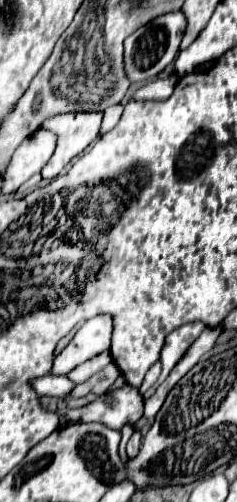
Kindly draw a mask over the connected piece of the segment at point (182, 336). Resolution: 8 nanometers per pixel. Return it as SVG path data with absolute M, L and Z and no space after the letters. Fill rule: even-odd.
M194 321L190 325L182 325L178 327L176 331L172 331L162 347L162 353L160 353L160 361L162 361L162 375L160 379L144 393L144 399L148 399L156 387L168 377L168 373L172 371L172 365L176 365L180 361L180 357L186 353L186 349L192 345L192 341L206 329L206 325L202 325L200 321Z

